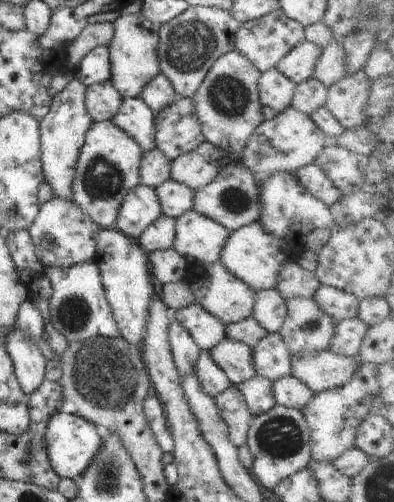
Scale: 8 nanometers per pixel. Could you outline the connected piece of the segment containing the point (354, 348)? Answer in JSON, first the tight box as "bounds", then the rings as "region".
{"bounds":[329,317,369,358],"region":[[[358,317],[340,320],[335,325],[329,350],[347,358],[358,357],[361,341],[369,327]]]}

